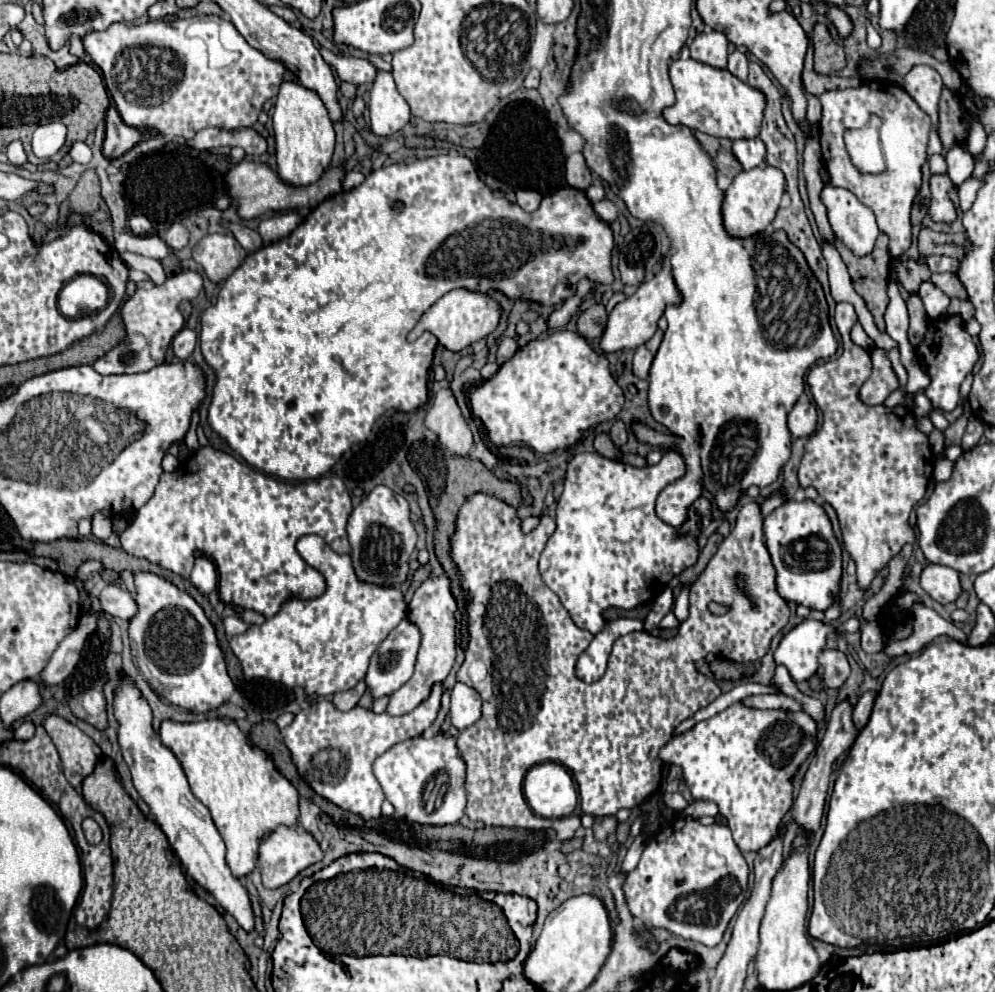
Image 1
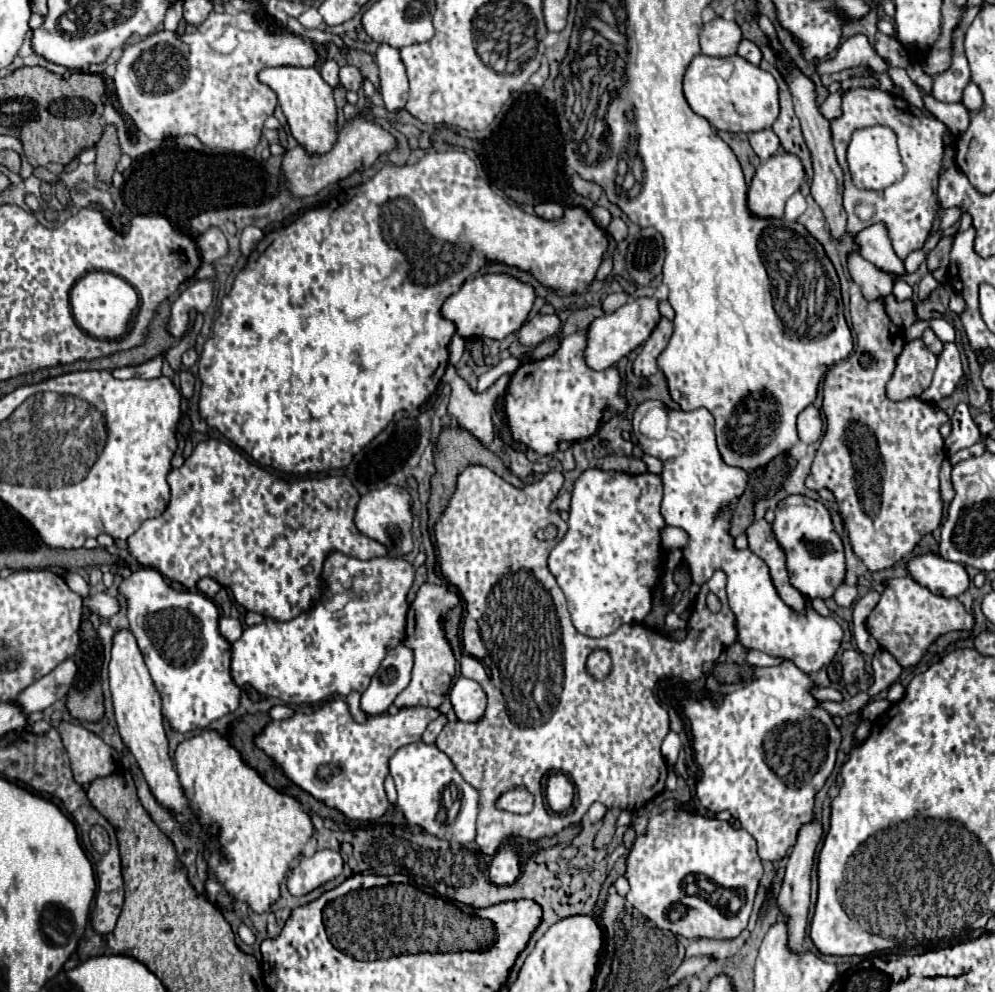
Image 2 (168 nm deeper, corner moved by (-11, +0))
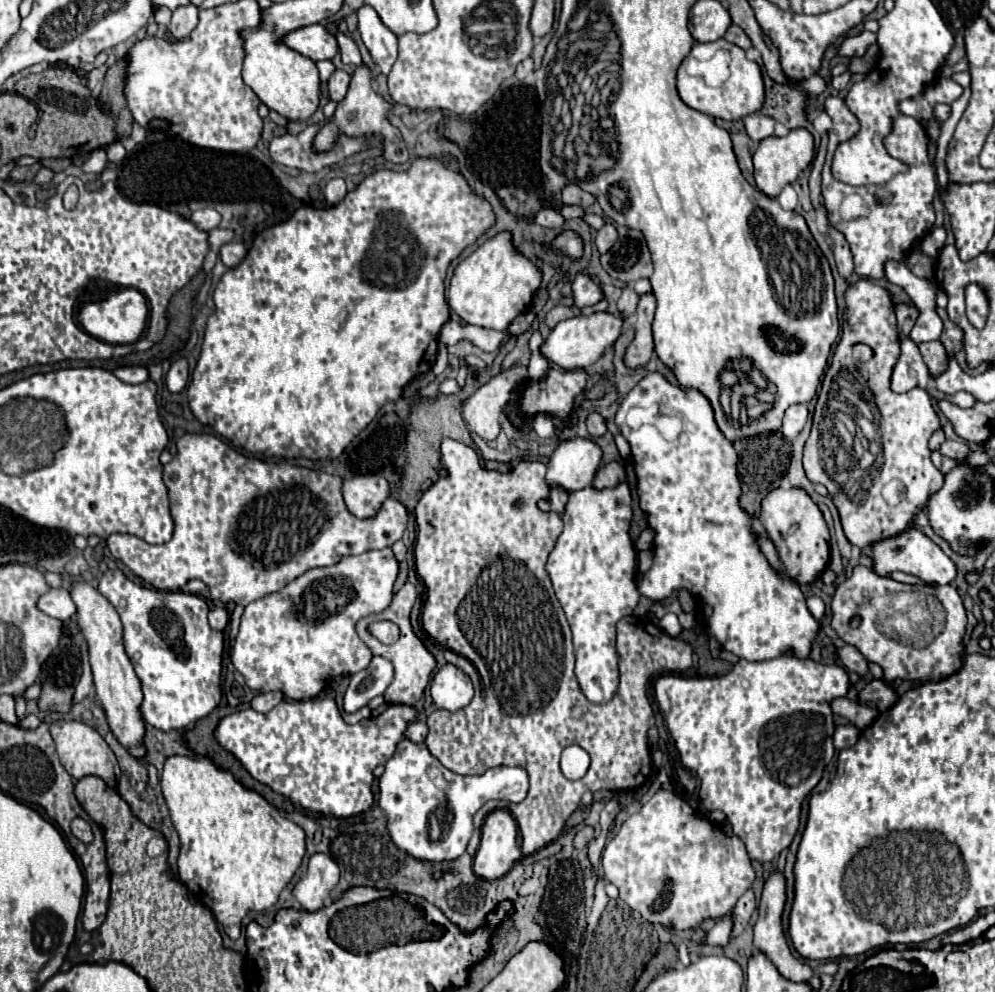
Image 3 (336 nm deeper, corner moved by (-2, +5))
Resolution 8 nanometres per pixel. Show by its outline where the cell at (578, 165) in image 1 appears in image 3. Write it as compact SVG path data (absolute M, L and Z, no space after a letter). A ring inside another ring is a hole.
M570 183L570 185L566 185L562 189L562 201L566 205L580 205L580 207L586 209L586 207L590 207L594 203L594 195L582 191L576 183Z

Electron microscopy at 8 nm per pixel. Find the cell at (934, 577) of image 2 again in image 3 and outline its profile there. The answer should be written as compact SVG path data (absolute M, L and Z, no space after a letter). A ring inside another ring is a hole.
M910 527L908 531L896 535L892 539L884 539L880 543L874 543L870 555L874 559L874 571L878 575L888 575L900 583L948 585L954 581L954 577L958 573L954 561L934 541L930 541L922 531L918 531L914 527Z

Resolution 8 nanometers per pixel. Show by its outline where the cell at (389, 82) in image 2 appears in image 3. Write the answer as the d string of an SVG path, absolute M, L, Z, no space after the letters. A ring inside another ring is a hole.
M364 5L358 11L358 29L360 29L364 45L368 47L370 55L372 55L372 61L378 65L380 73L384 77L388 77L388 73L398 57L396 35L388 27L384 27L384 23L376 15L376 11L368 5Z

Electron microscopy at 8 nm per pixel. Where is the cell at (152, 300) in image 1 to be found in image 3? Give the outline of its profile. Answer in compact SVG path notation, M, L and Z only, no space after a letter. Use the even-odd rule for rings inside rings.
M138 365L138 367L118 367L118 369L114 369L114 375L118 379L122 379L124 383L132 383L132 385L148 381L148 369L142 367L142 365Z

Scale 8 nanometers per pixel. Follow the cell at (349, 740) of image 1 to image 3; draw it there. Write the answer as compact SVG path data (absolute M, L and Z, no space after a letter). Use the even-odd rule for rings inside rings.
M334 699L290 700L278 703L270 713L258 713L254 709L238 711L224 717L218 723L216 739L218 743L228 749L230 753L240 759L240 763L248 769L248 773L266 783L276 793L290 797L292 801L300 803L304 809L334 815L334 817L352 817L364 813L372 807L372 769L380 763L386 763L396 745L404 739L404 733L412 721L416 721L418 711L412 705L388 705L384 713L378 717L362 719L356 725L344 723L340 717L338 705Z

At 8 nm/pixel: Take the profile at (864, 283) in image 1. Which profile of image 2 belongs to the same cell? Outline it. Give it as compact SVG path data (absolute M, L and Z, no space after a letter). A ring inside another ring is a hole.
M893 294L885 296L885 306L887 306L887 314L891 316L893 324L901 326L901 328L909 328L915 322L915 306L913 302L905 300L905 302L897 302Z

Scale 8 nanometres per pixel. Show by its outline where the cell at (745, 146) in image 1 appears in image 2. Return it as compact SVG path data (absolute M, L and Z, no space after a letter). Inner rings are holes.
M771 128L753 132L753 134L749 136L749 142L751 142L755 154L757 154L761 160L767 160L767 158L771 158L773 154L777 154L777 148L779 148L779 138L775 136L775 132L773 132Z

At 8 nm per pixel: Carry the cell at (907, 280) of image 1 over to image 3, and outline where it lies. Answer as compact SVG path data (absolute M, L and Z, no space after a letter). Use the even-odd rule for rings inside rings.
M898 303L896 305L896 317L898 317L898 331L900 331L900 337L908 337L910 329L914 327L916 319L918 319L918 311L912 307L912 305L906 305L906 303Z

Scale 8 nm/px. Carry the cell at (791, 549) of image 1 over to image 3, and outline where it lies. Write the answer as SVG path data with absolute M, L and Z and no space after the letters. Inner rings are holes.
M790 487L790 489L774 489L762 499L760 523L766 529L770 541L778 549L778 555L784 565L784 573L796 581L798 585L814 583L822 577L830 563L830 533L822 511L818 505L808 497L804 489Z

